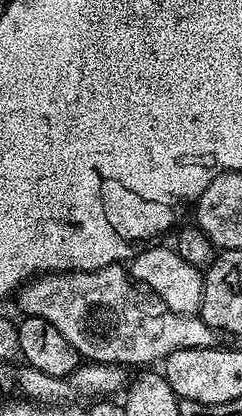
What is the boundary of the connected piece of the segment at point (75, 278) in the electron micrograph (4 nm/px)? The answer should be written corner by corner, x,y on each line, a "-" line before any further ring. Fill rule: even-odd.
122,264
104,266
91,272
48,272
39,274
33,280
23,283
16,293
20,307
26,311
27,317
44,322
52,322
68,342
77,350
79,357
95,364
142,364
138,366
154,366
165,361
168,354
185,348
212,348
219,343
219,333
211,324
202,321
202,317
179,316
176,312
159,310
158,313
145,312
138,305
138,296
134,293
135,281

